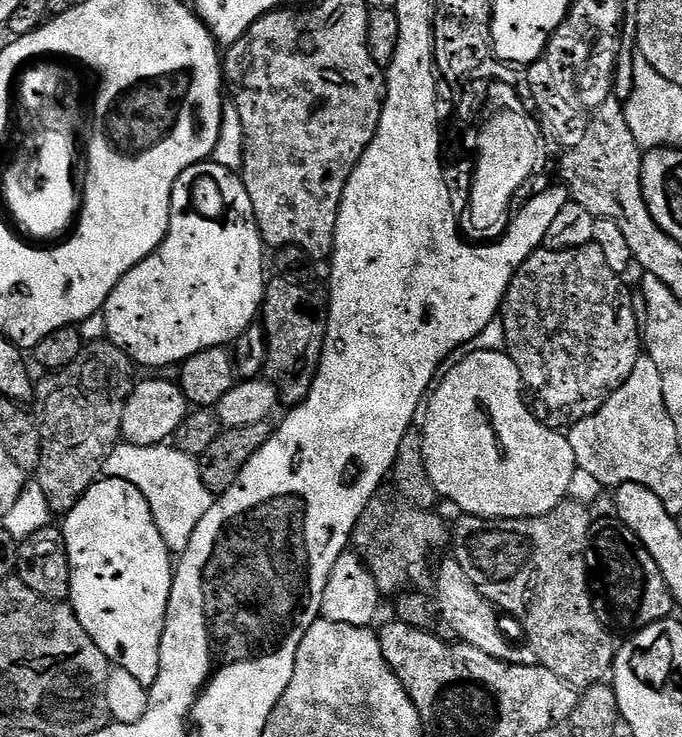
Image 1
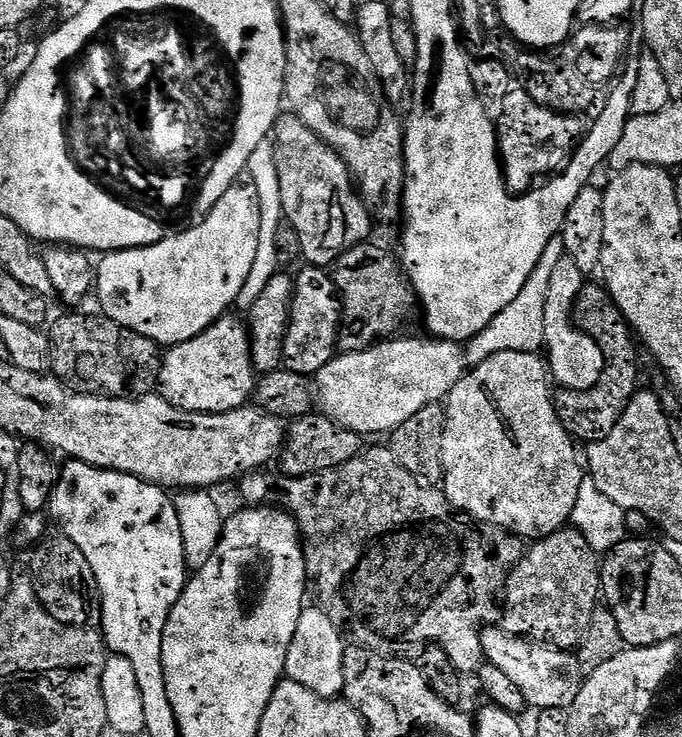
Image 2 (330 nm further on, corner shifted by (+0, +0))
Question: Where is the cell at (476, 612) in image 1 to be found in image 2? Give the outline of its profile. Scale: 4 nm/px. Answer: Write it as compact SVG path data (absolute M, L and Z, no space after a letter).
M500 626L481 628L480 641L482 642L485 661L502 670L522 690L526 704L532 708L534 706L533 709L563 708L567 710L574 702L574 698L578 698L578 690L583 686L586 674L580 668L580 663L576 661L576 657L571 651L554 648L551 644L543 642L533 642L528 638L511 636Z

